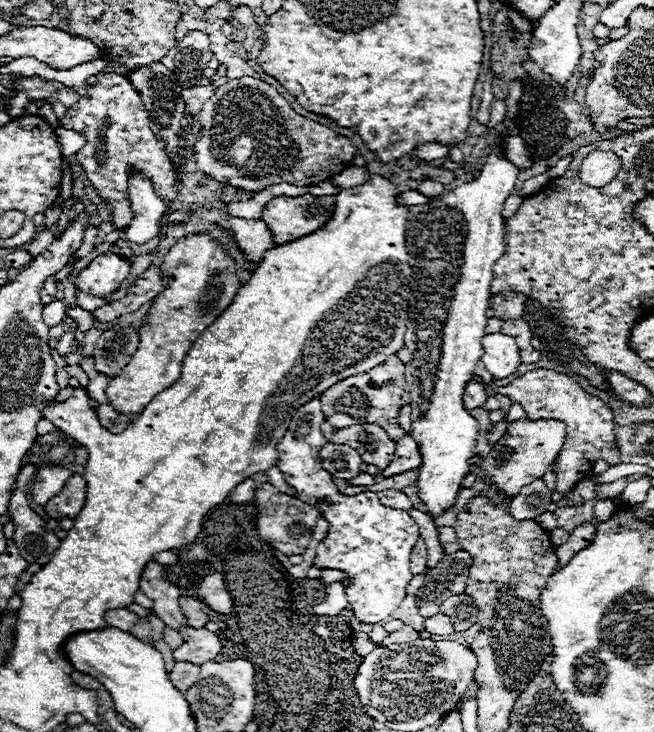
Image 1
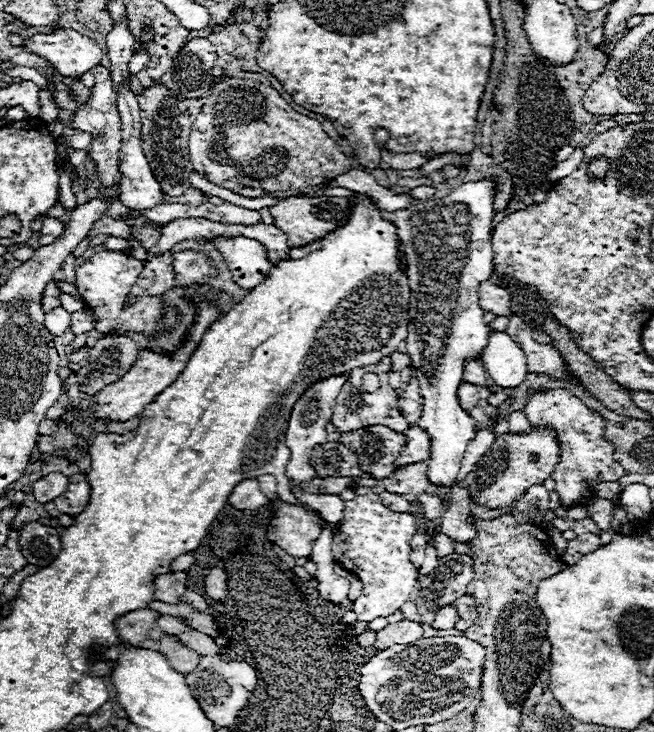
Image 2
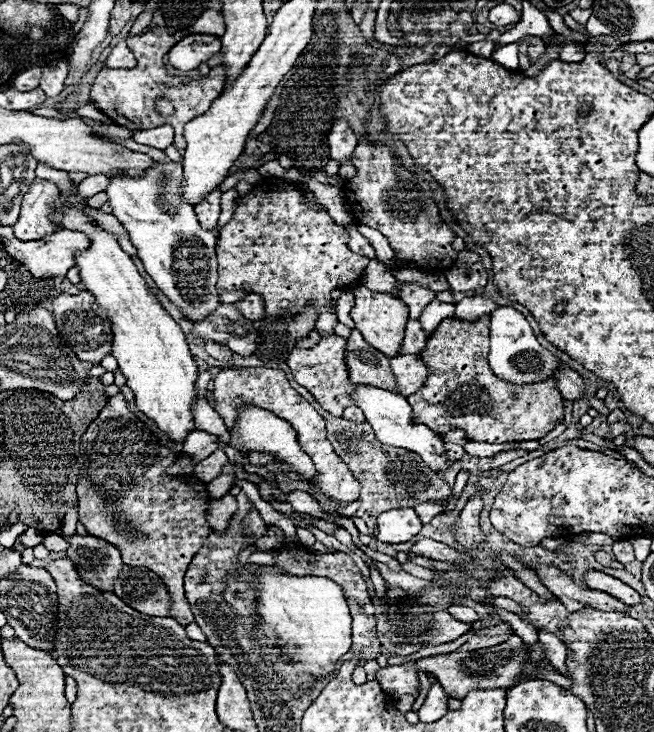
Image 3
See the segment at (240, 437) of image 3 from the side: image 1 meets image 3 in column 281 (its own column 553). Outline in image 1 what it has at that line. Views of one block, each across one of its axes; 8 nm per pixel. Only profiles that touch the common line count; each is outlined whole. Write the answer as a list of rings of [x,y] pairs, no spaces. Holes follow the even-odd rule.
[[[516,420],[508,426],[510,438],[500,438],[500,442],[490,450],[486,460],[482,462],[482,474],[488,476],[502,494],[516,496],[528,482],[542,478],[548,466],[558,456],[564,438],[566,438],[566,424],[562,420]]]

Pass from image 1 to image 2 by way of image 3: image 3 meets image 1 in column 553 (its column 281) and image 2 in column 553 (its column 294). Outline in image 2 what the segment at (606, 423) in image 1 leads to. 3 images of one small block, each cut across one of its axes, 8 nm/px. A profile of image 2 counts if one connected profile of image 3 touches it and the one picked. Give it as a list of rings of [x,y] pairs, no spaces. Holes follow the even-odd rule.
[[[550,390],[544,394],[534,394],[524,414],[528,416],[532,426],[548,426],[556,432],[558,448],[560,448],[560,462],[552,472],[552,480],[556,480],[556,492],[562,500],[564,508],[582,506],[582,500],[592,496],[594,482],[610,482],[622,478],[626,472],[624,468],[612,458],[614,446],[604,440],[604,418],[590,412],[576,396],[568,394],[566,390]]]

